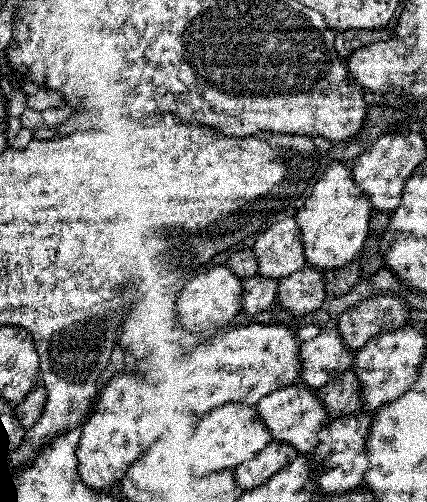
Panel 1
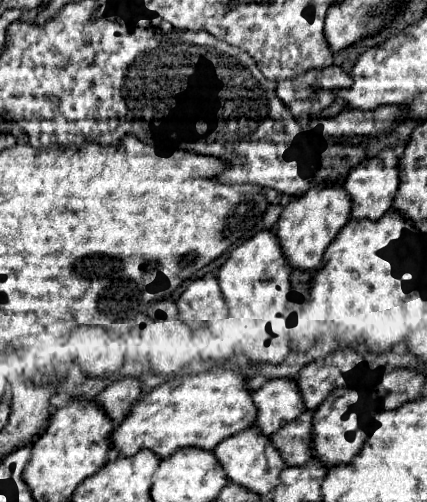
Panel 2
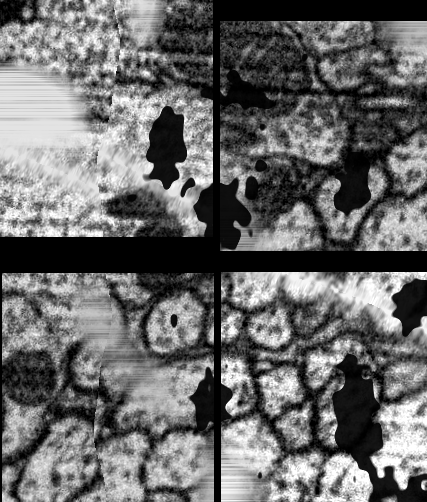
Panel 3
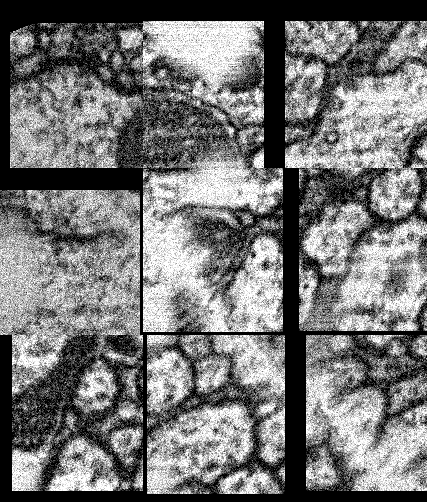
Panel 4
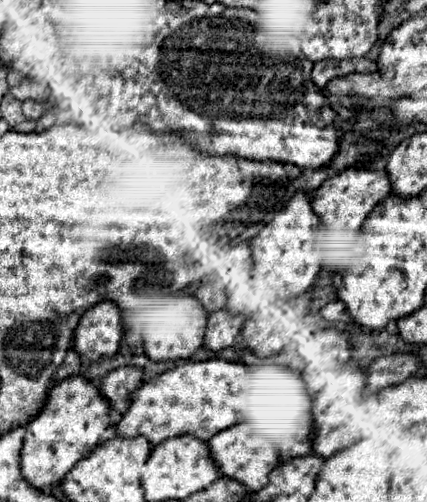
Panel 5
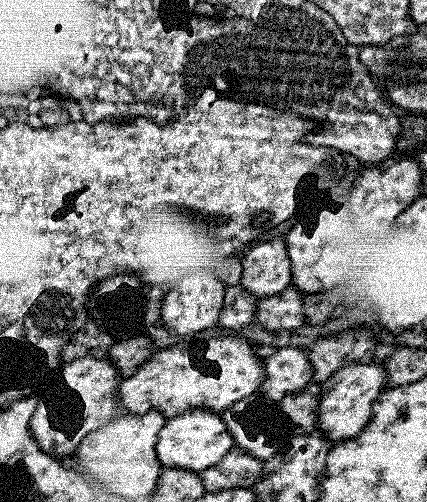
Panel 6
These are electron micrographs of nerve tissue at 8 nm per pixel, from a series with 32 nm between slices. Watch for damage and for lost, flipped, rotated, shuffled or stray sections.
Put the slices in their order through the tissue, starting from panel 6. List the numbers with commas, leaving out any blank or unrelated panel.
6, 2, 3, 5, 1, 4

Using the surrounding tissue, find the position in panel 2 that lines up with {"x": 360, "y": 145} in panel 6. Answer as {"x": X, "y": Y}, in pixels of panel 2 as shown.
{"x": 283, "y": 180}

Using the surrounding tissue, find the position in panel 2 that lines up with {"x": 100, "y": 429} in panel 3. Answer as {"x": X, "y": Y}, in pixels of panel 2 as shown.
{"x": 109, "y": 449}

